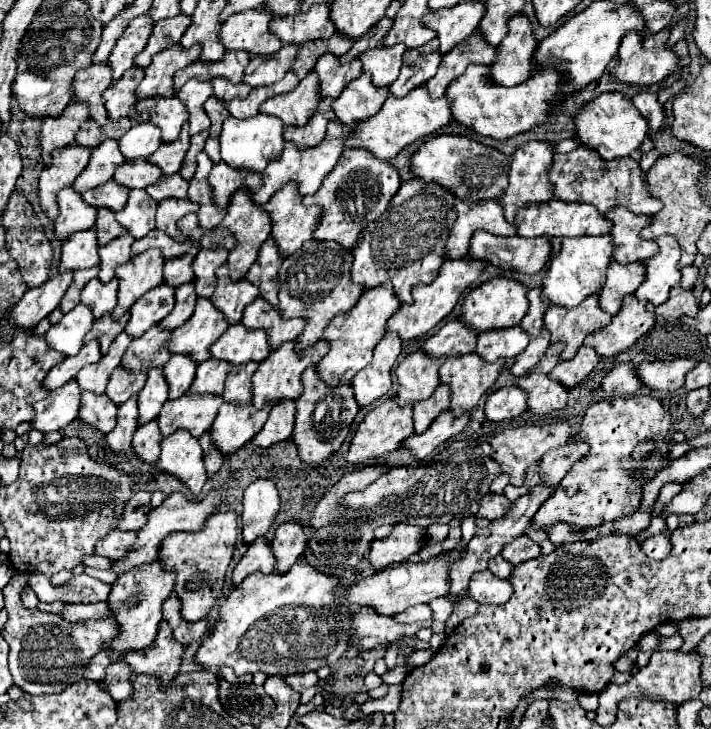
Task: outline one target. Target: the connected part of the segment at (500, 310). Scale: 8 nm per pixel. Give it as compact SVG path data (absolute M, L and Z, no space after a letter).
M493 278L493 280L487 280L483 282L481 286L473 288L465 300L463 300L463 306L461 306L461 322L469 328L469 330L475 330L477 334L481 332L487 332L487 330L499 330L499 328L511 328L511 326L517 326L519 320L525 316L527 312L527 290L523 284L515 282L515 280L509 280L509 278Z

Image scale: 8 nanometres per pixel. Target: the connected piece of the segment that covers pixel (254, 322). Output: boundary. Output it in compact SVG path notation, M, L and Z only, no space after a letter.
M259 298L245 308L241 324L249 330L265 330L271 350L277 350L281 344L295 340L303 330L303 322L299 318L283 320L277 308L271 308L271 304Z

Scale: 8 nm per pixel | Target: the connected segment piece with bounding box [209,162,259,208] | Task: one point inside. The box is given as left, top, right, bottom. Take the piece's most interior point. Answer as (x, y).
(224, 181)

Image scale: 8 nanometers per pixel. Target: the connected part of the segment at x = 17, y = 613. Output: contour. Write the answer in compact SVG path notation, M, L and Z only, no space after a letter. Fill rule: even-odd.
M15 572L11 582L5 586L5 608L9 620L3 626L3 638L11 646L11 676L13 684L25 694L55 694L77 682L87 666L87 660L95 652L103 650L105 644L117 636L115 620L85 620L65 622L59 614L45 614L39 610L27 610L21 606L20 593L28 581L28 574Z

